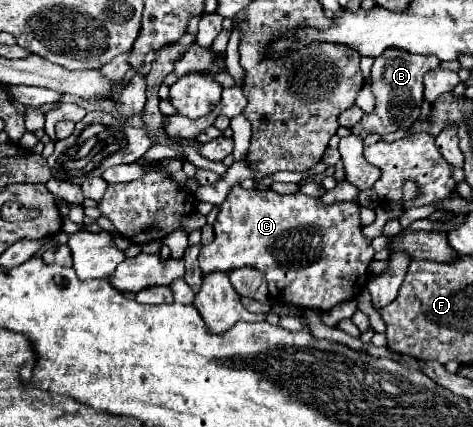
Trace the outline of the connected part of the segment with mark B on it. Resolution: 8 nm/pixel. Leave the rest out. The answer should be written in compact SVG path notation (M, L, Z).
M387 48L381 56L375 58L373 68L371 68L371 76L373 76L371 90L377 100L375 110L371 114L365 114L363 120L351 128L351 132L359 134L359 136L363 134L363 138L365 138L371 132L389 134L399 128L409 128L421 114L423 76L433 68L437 68L435 56L431 58L431 56L411 54L411 52L399 50L399 48Z

